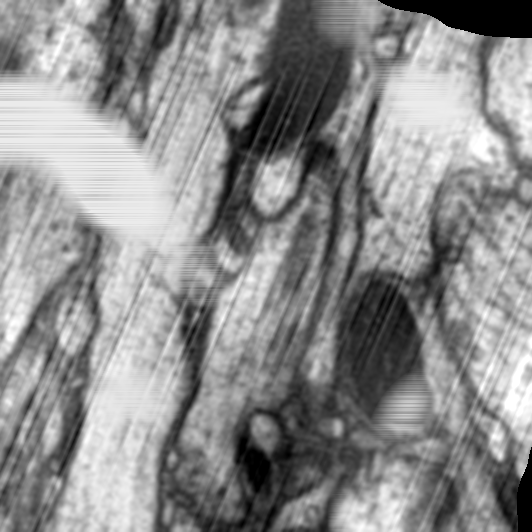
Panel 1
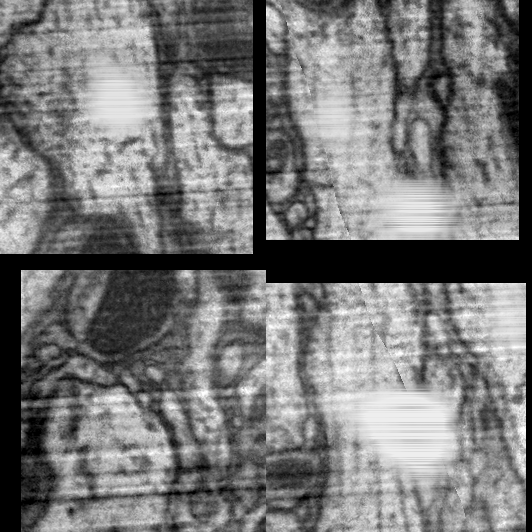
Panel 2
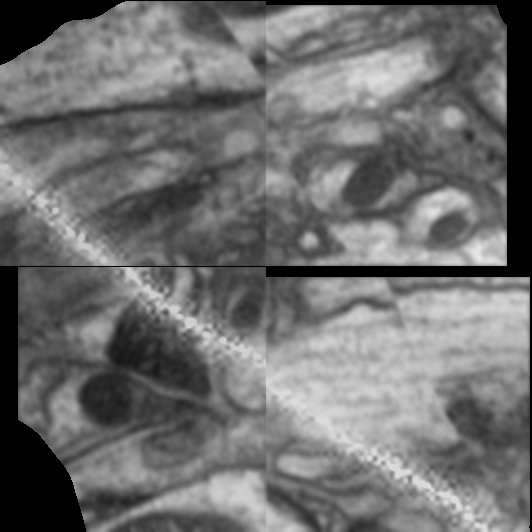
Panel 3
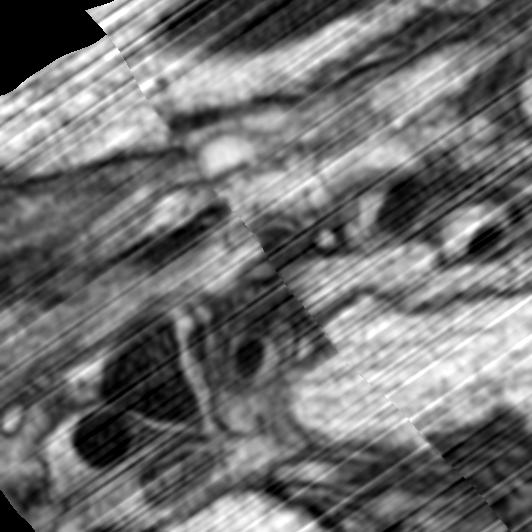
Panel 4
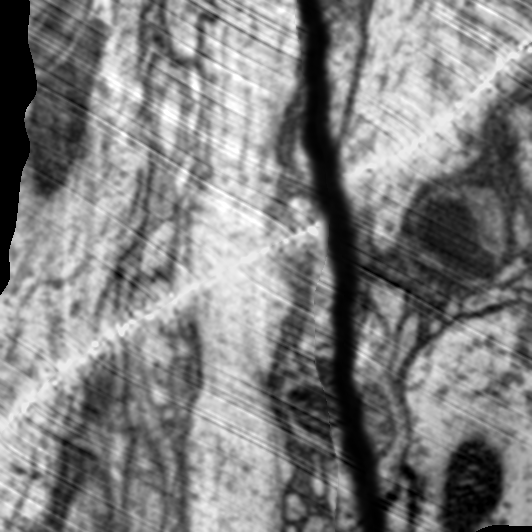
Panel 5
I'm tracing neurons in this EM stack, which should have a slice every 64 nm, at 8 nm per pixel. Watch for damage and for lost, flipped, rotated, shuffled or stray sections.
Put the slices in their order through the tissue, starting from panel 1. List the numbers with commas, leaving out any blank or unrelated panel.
1, 2, 5, 4, 3

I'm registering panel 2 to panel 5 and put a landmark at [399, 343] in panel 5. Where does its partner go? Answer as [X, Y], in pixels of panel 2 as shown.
[180, 411]

